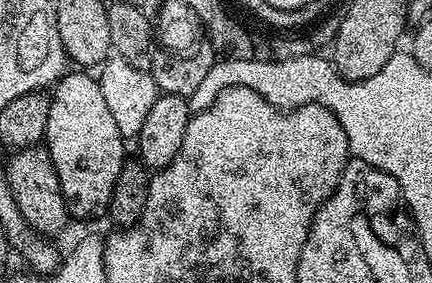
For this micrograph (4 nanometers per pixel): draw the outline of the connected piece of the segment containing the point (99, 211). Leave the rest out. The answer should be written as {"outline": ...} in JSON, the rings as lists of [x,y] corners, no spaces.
{"outline":[[[75,73],[79,74],[65,74],[53,87],[45,145],[61,180],[68,215],[72,219],[103,218],[108,213],[114,184],[125,163],[125,139],[117,132],[117,123],[109,113],[105,96],[101,96],[98,81],[87,75],[90,73]]]}

